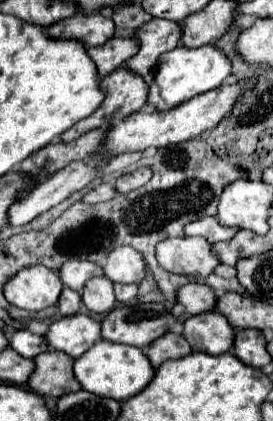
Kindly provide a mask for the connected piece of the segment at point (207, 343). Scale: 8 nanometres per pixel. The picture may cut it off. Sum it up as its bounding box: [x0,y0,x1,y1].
[182,310,234,354]

